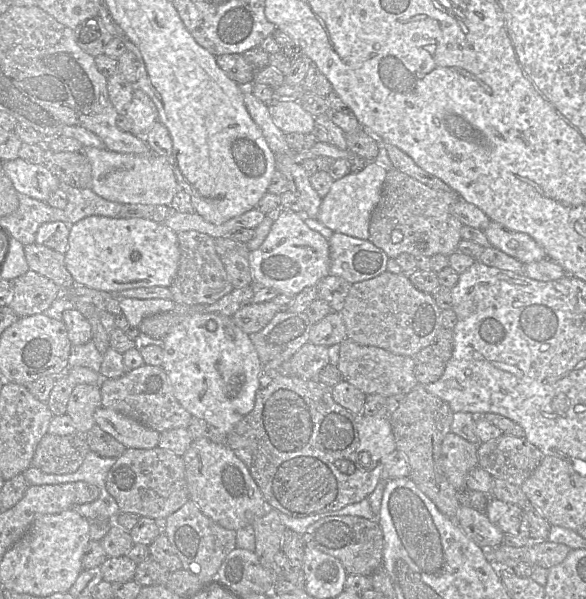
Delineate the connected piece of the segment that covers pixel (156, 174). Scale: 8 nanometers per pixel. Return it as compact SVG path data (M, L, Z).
M84 148L92 168L91 189L103 199L120 204L169 205L180 190L171 157L154 153L118 153L106 148Z

